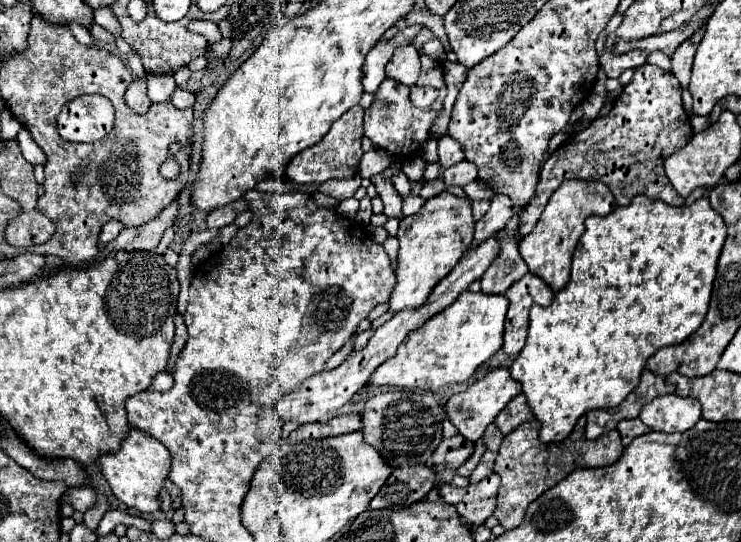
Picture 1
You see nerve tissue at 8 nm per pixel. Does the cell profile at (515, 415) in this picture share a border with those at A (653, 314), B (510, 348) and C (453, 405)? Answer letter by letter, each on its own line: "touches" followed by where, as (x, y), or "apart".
A: touches (528, 405)
B: apart
C: touches (506, 405)

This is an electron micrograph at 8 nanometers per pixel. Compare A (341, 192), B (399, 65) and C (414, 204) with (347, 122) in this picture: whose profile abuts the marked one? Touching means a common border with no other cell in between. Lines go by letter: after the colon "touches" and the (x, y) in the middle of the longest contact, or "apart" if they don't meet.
A: touches (337, 179)
B: apart
C: apart

